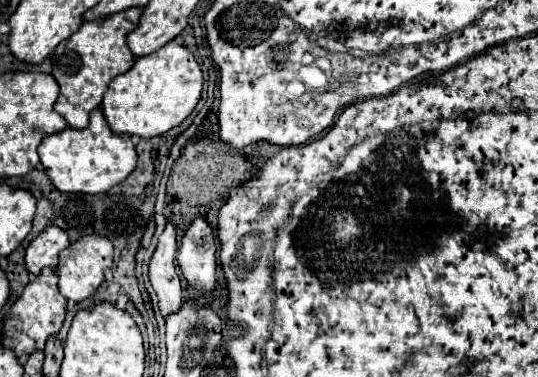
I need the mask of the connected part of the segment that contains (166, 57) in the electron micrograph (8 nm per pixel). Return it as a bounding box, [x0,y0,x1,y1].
[101,41,203,139]

